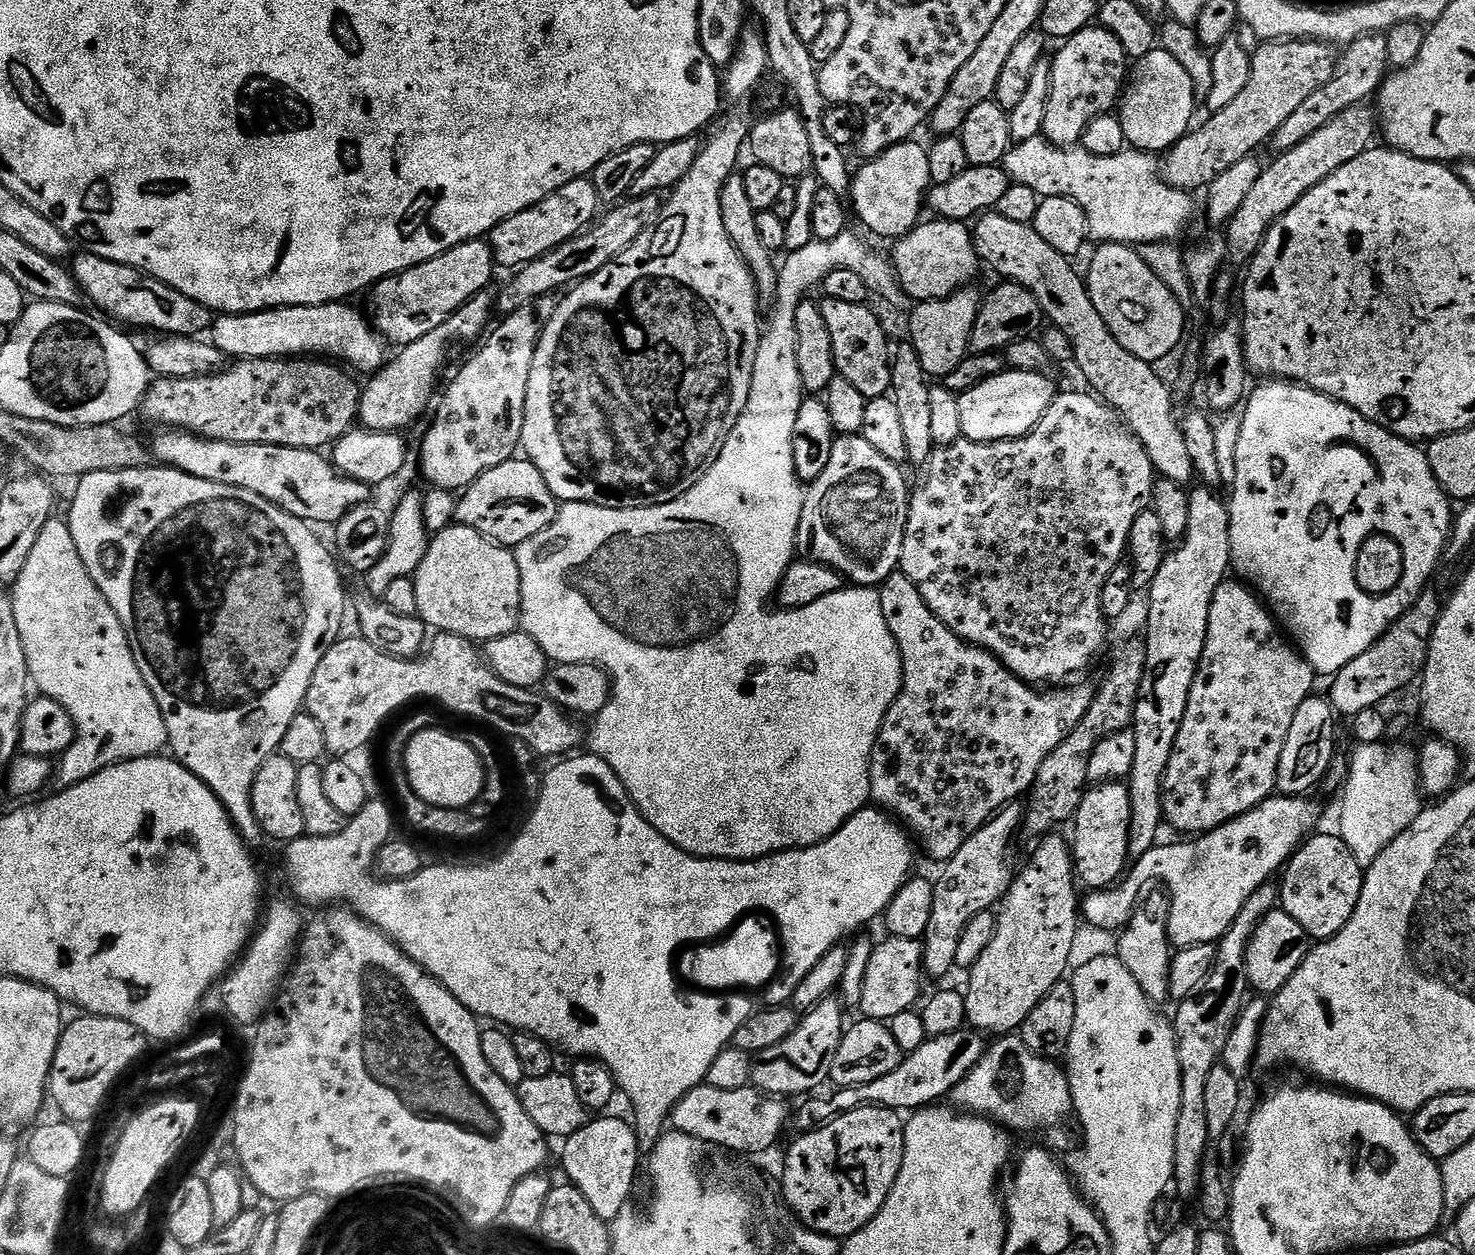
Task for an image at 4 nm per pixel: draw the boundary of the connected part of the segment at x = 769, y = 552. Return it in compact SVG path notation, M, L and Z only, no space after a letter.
M849 230L843 232L838 238L828 240L813 239L806 246L799 248L794 252L788 252L785 264L781 263L778 268L778 286L776 287L776 295L771 301L772 317L767 317L767 331L760 337L760 345L756 351L756 361L754 362L754 370L752 371L752 385L750 386L750 398L746 402L746 406L742 410L742 414L738 418L738 422L734 426L734 430L730 430L730 434L726 438L726 446L722 446L722 454L718 454L718 458L714 462L714 466L710 466L710 470L703 476L697 484L690 490L686 490L686 494L682 494L678 498L674 498L674 502L666 502L658 506L650 506L649 508L603 508L602 506L594 506L593 504L583 504L582 502L574 502L573 504L561 503L556 510L554 522L550 522L550 526L546 526L546 530L542 530L538 534L534 534L534 538L526 538L526 542L522 542L516 547L516 561L518 562L518 570L520 571L520 624L522 630L526 634L530 634L530 638L534 638L534 642L538 642L538 646L542 646L544 653L548 655L549 661L556 664L597 664L608 673L612 682L612 696L606 702L606 706L591 721L592 733L587 733L586 744L589 744L591 755L602 758L606 762L606 766L610 766L610 770L614 770L614 774L618 774L618 778L622 782L622 786L628 791L629 798L636 803L636 809L646 817L650 822L650 826L654 826L654 830L658 830L671 842L674 846L678 846L683 852L689 852L691 856L701 856L703 860L761 860L764 856L773 856L779 852L789 852L795 848L809 848L815 844L821 844L826 838L830 838L849 820L853 814L860 812L869 803L872 791L870 790L870 778L868 777L868 763L872 757L872 751L876 745L878 734L882 730L882 722L886 718L886 714L890 710L892 703L898 698L900 687L902 686L902 658L898 646L894 642L894 638L890 634L890 630L886 626L886 618L882 618L882 602L880 601L880 593L876 588L858 588L855 586L845 586L839 592L830 594L826 598L822 598L818 602L814 602L810 606L802 606L801 608L790 608L787 610L775 610L771 612L768 609L768 599L777 595L782 578L786 574L786 570L794 562L796 551L796 535L798 534L798 522L802 518L802 506L804 505L804 497L806 488L802 481L798 478L794 470L794 422L798 419L798 406L802 406L802 402L806 399L806 393L802 386L802 378L798 378L798 362L796 361L796 327L794 326L794 314L798 314L798 306L801 300L805 299L807 288L819 289L824 283L826 274L830 274L834 270L849 270L861 277L865 282L869 293L873 297L880 297L883 303L896 307L905 311L911 307L912 301L902 290L897 280L896 268L893 267L891 259L888 259L872 252L865 242L854 234L855 231Z

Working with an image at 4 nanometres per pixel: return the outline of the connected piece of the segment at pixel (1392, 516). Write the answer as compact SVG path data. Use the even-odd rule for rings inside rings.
M1268 378L1260 382L1256 389L1254 388L1247 393L1246 403L1243 405L1244 412L1242 411L1240 416L1240 433L1237 436L1237 445L1234 446L1234 482L1230 485L1232 501L1229 499L1226 504L1231 567L1247 587L1258 593L1259 599L1278 621L1279 627L1287 633L1291 643L1308 661L1313 673L1320 675L1321 672L1325 678L1331 678L1337 672L1341 672L1347 664L1354 662L1358 654L1366 654L1366 650L1370 650L1370 646L1374 646L1378 638L1386 634L1390 625L1429 587L1428 579L1439 566L1440 556L1442 560L1445 555L1448 535L1452 533L1454 504L1434 478L1429 468L1427 451L1413 441L1403 440L1401 436L1387 432L1382 426L1370 422L1350 406L1326 394L1315 392L1313 388L1305 388L1302 384ZM1372 528L1380 528L1380 532L1392 532L1392 536L1396 536L1396 540L1404 544L1404 560L1408 560L1408 572L1404 572L1404 584L1400 584L1400 588L1396 588L1396 592L1392 592L1388 600L1364 600L1364 596L1356 592L1356 584L1352 584L1352 556L1356 556L1356 544L1360 544L1360 536L1364 536L1364 532L1372 532Z

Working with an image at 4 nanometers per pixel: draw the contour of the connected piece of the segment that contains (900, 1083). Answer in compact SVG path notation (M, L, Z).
M961 1030L954 1034L946 1034L945 1036L934 1036L928 1038L924 1044L918 1046L913 1052L907 1053L901 1059L900 1065L894 1070L890 1070L890 1074L882 1074L882 1078L874 1078L874 1082L866 1082L858 1086L850 1086L849 1088L837 1087L833 1096L828 1096L825 1100L812 1100L816 1098L808 1098L803 1101L804 1105L794 1112L794 1128L796 1124L796 1132L803 1134L805 1132L813 1132L816 1128L821 1128L827 1124L829 1120L833 1120L836 1116L841 1116L843 1112L850 1110L858 1110L859 1108L892 1108L898 1113L903 1113L904 1108L907 1110L919 1110L932 1105L951 1094L958 1086L958 1082L962 1082L962 1078L966 1078L966 1074L970 1070L974 1070L974 1066L978 1066L978 1062L983 1058L986 1051L985 1037L977 1034L972 1030Z

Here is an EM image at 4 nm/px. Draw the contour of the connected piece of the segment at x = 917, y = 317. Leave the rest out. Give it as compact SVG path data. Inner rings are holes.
M961 290L947 296L945 300L926 300L917 303L910 312L910 343L918 350L918 358L922 358L922 366L930 378L948 376L969 355L968 339L970 330L976 321L981 293L973 290Z

